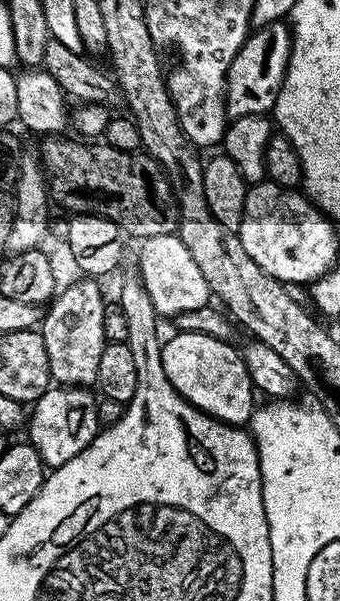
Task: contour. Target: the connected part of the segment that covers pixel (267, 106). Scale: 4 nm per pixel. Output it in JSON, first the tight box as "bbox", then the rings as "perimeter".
{"bbox":[226,23,292,117],"perimeter":[[[287,23],[271,24],[253,31],[238,50],[228,71],[226,103],[229,117],[263,116],[271,113],[284,85],[284,75],[291,56],[292,33]]]}

